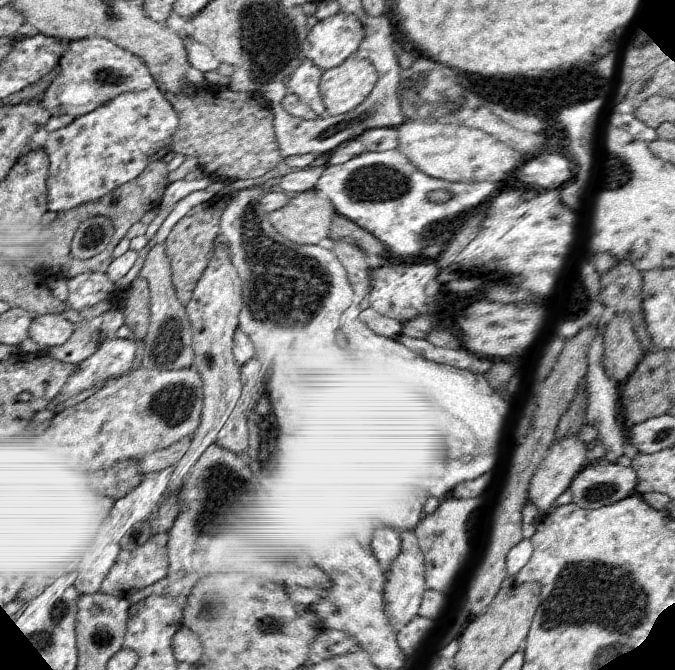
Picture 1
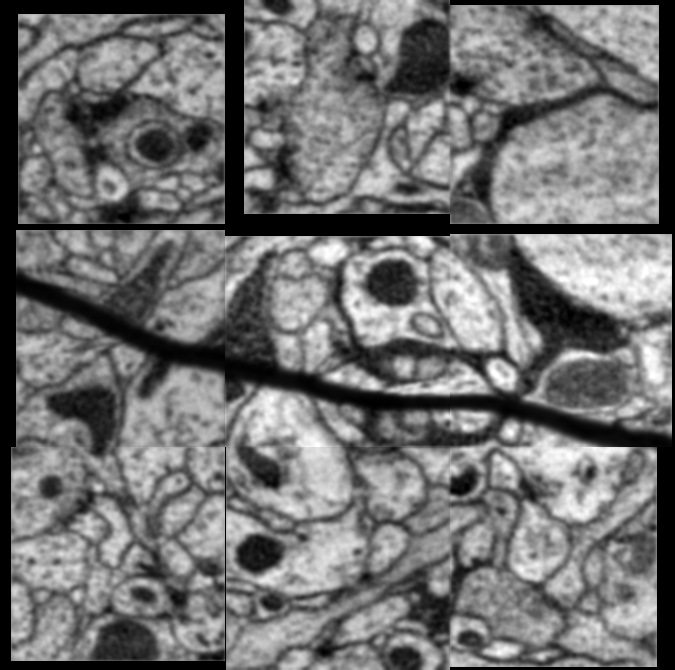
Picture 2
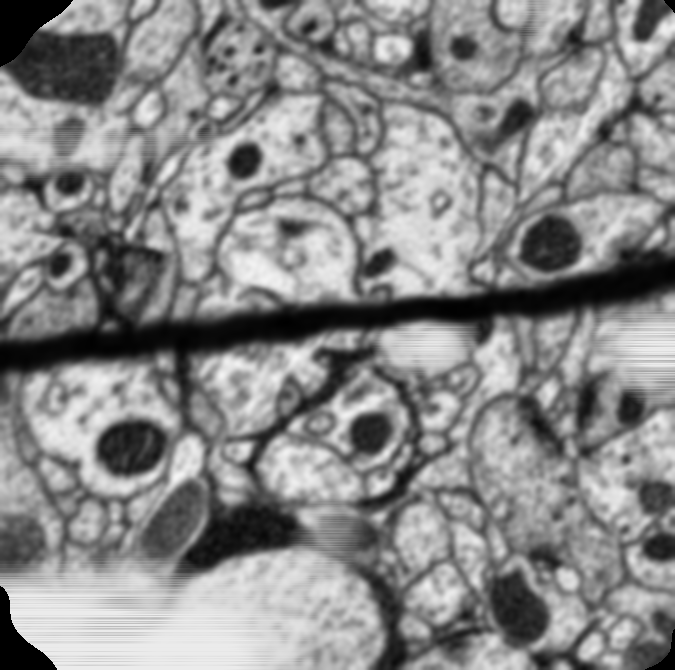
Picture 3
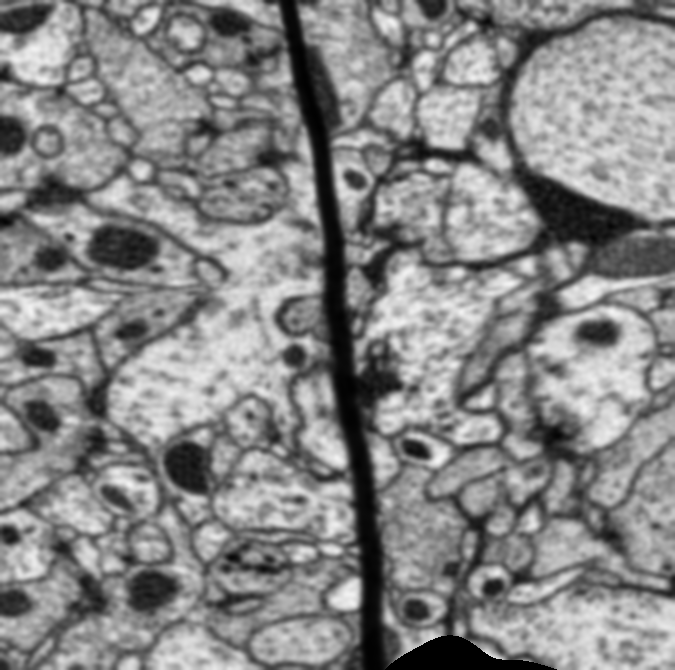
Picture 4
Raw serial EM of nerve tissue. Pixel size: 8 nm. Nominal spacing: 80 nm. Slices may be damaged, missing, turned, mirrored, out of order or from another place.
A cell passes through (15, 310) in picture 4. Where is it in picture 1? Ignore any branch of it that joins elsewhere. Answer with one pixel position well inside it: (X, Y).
(144, 502)

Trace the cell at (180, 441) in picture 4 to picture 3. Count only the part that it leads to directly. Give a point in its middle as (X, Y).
(361, 107)

